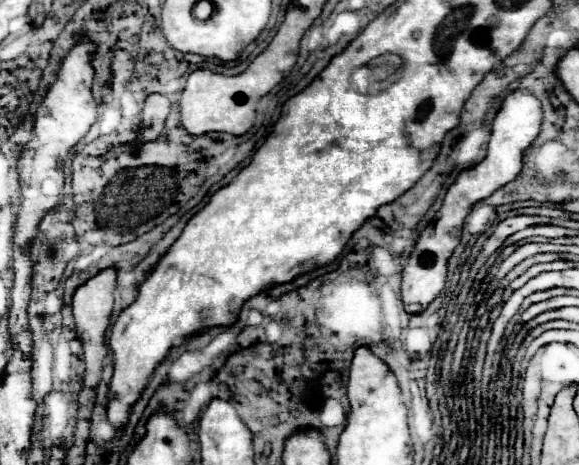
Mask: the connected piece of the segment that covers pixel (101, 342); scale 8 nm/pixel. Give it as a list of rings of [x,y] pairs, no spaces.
[[[105,269],[97,273],[93,279],[89,279],[85,285],[81,285],[73,295],[73,315],[75,315],[75,331],[79,335],[79,341],[83,343],[83,357],[85,357],[85,377],[83,377],[83,389],[79,393],[79,409],[93,409],[95,403],[95,387],[101,381],[101,369],[103,359],[107,355],[105,347],[105,331],[111,323],[111,311],[113,311],[113,291],[115,291],[115,269]]]

